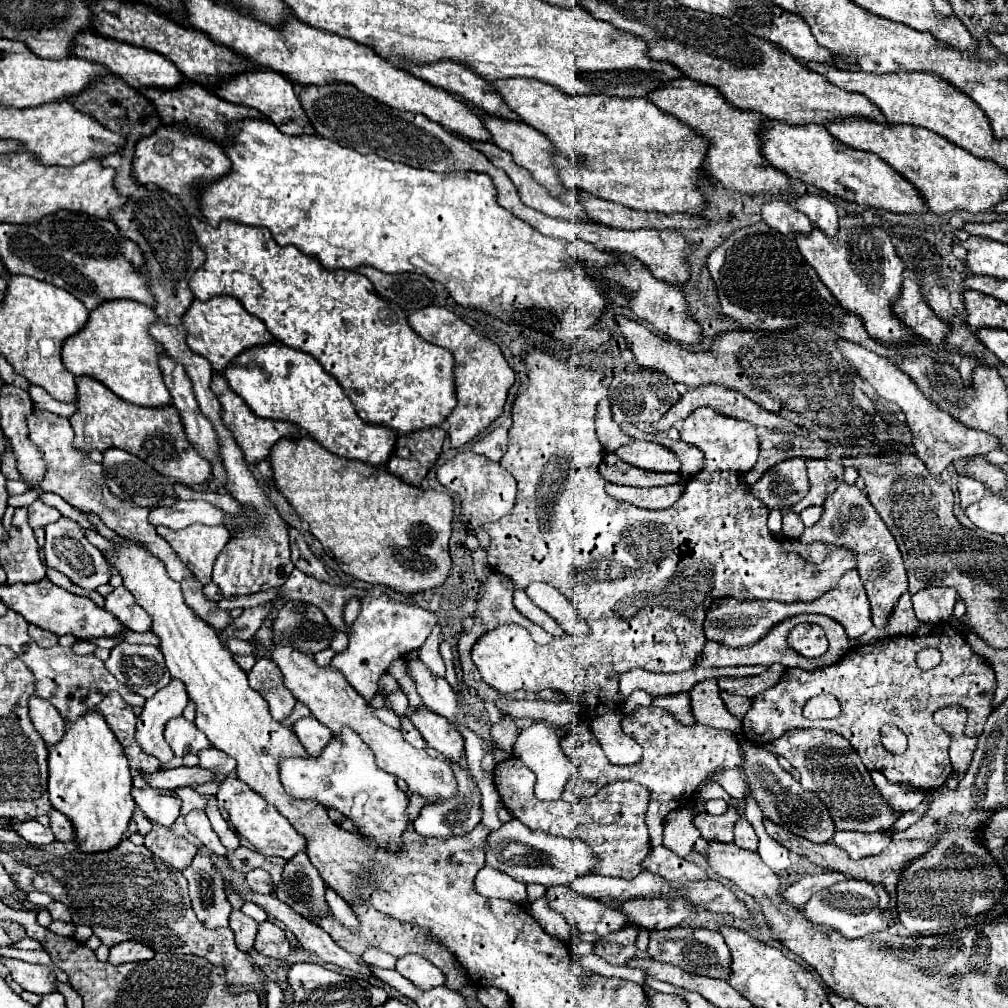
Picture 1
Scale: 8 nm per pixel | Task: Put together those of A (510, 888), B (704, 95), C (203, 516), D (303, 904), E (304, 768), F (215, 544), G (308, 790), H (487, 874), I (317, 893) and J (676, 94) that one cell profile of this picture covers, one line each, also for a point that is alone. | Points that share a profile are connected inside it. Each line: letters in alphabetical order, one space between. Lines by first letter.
A H
B J
C
D I
E G
F

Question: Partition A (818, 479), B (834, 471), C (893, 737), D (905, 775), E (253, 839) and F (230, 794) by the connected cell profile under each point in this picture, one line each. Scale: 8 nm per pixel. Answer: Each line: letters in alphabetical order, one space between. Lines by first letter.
A B
C
D
E F

